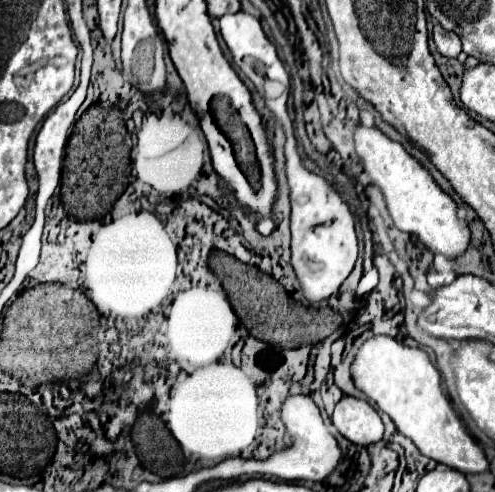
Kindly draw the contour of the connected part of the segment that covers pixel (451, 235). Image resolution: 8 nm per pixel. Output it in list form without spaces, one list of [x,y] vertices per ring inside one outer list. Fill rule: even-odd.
[[[357,124],[353,136],[361,164],[371,182],[381,188],[395,226],[403,232],[415,234],[425,244],[425,248],[429,248],[433,254],[443,254],[449,260],[455,260],[467,252],[471,242],[469,224],[467,220],[457,218],[457,204],[437,186],[431,172],[411,158],[399,142],[387,138],[377,126]]]

